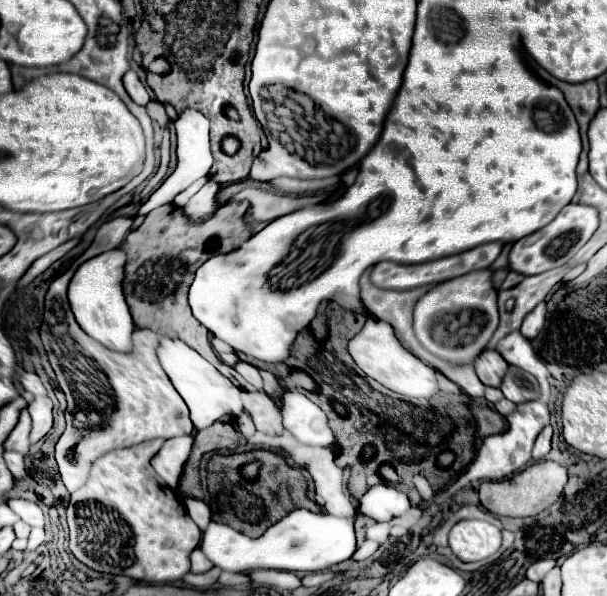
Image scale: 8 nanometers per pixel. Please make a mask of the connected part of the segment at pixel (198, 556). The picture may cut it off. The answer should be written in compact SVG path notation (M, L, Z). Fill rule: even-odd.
M196 548L196 550L190 552L190 572L200 574L200 572L206 572L210 568L212 568L212 564L206 560L206 556L202 554L200 548Z

